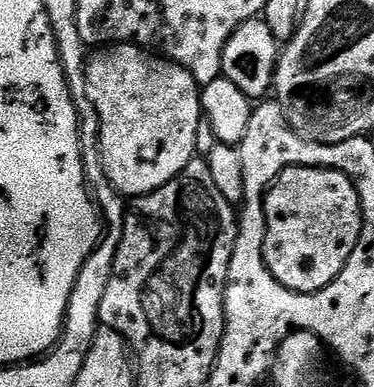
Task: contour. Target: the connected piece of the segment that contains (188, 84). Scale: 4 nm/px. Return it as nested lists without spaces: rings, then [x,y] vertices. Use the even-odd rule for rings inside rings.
[[[109,45],[95,50],[84,62],[86,95],[96,112],[100,134],[100,162],[116,192],[128,199],[145,197],[161,189],[180,174],[197,156],[195,139],[202,118],[201,86],[188,69],[176,61],[138,45]]]

